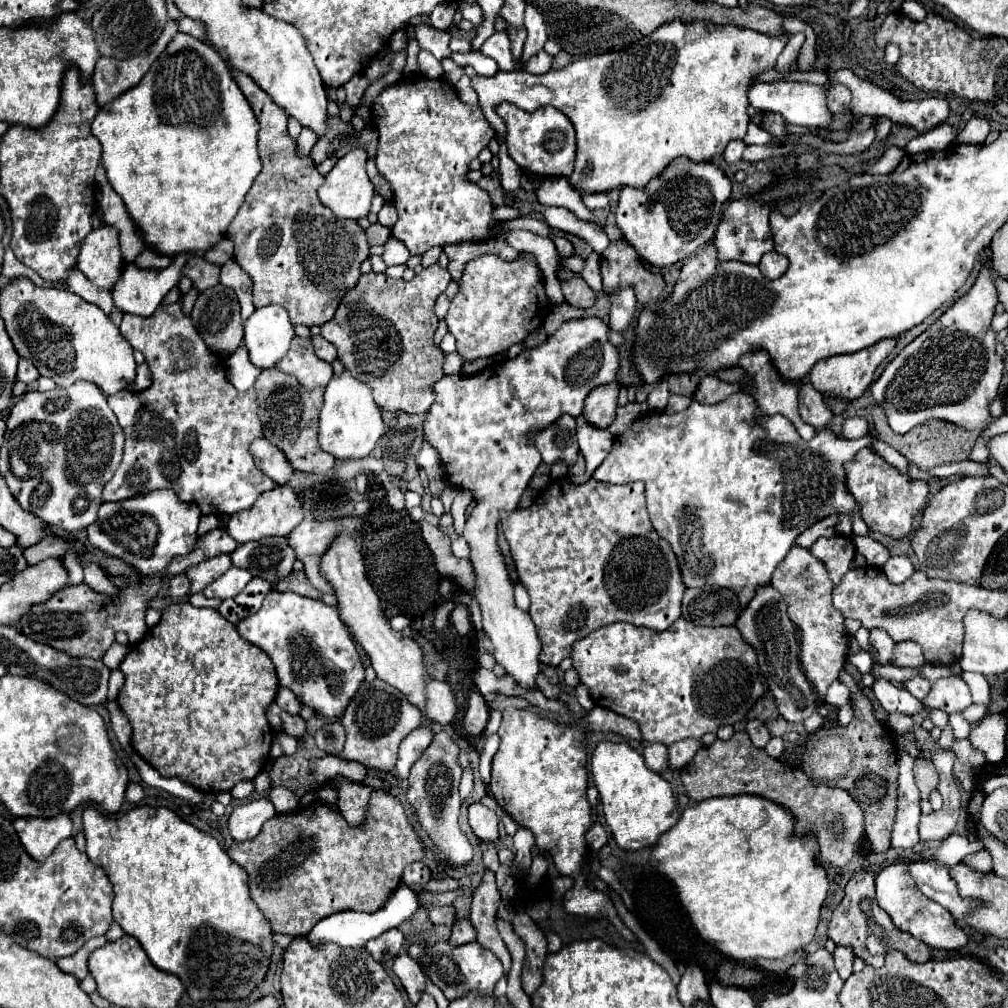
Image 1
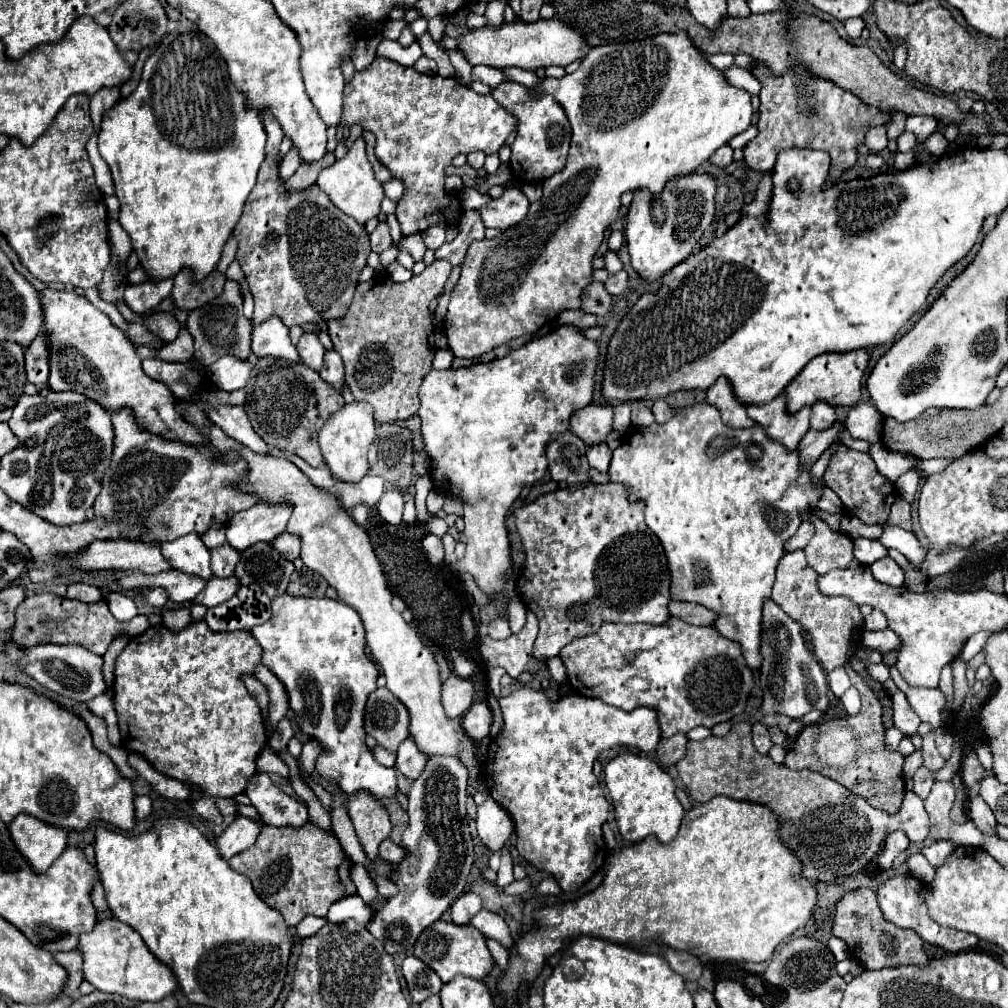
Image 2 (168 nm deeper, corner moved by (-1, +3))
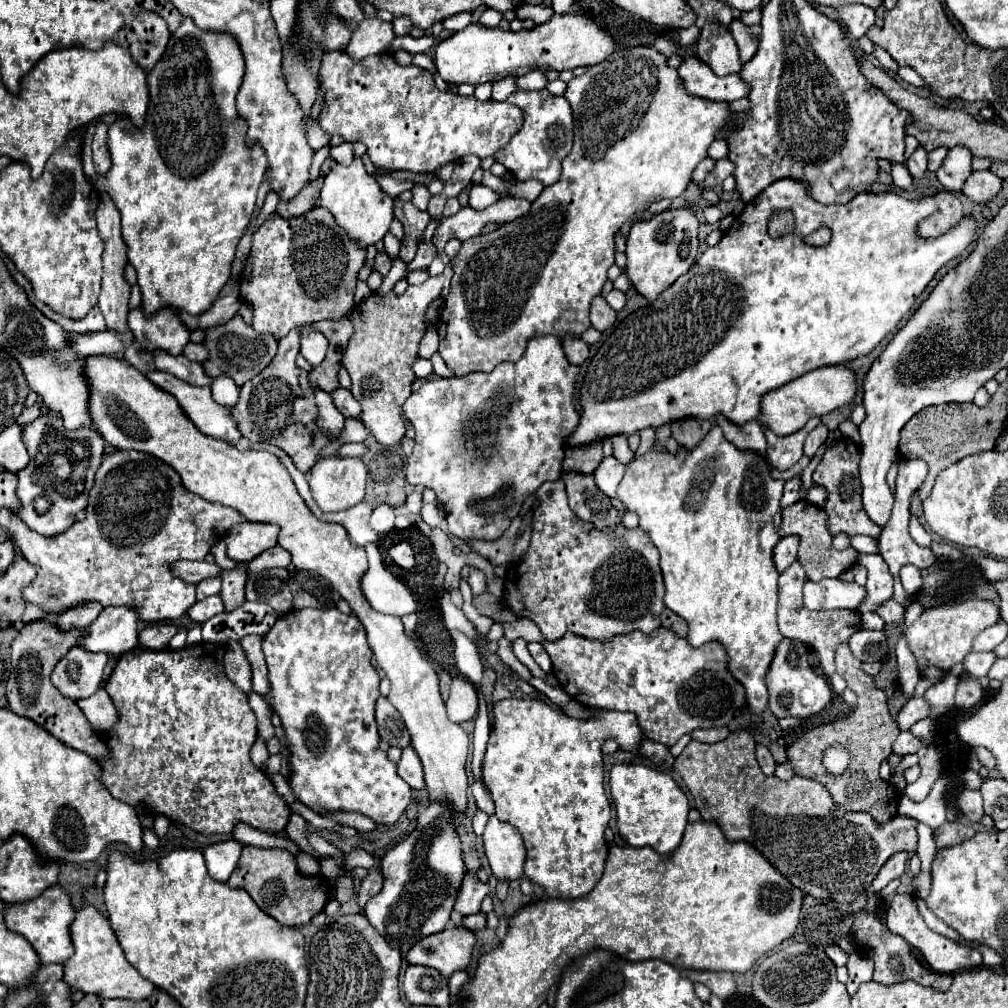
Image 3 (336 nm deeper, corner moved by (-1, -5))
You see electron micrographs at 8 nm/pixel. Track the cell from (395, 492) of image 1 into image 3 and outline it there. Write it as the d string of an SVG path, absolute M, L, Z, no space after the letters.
M387 503L375 507L375 511L371 515L371 527L377 533L387 533L387 531L395 529L395 509Z

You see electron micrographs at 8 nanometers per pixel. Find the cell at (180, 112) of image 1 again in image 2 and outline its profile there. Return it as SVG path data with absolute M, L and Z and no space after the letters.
M183 31L183 33L167 33L163 37L163 43L159 43L159 47L151 53L151 57L145 61L143 73L141 73L141 81L137 85L137 89L123 101L119 101L115 107L111 107L105 115L103 115L103 123L101 123L101 133L99 133L99 151L103 155L103 159L107 161L109 169L111 169L111 177L113 177L113 185L115 185L115 195L121 203L119 209L119 223L123 225L123 229L131 235L133 241L133 249L139 257L139 263L143 267L143 271L147 271L151 281L159 281L159 279L167 279L167 277L175 277L181 269L191 269L193 273L193 283L201 283L219 263L221 259L221 251L223 245L227 243L227 239L231 237L241 213L243 213L243 205L251 193L251 189L255 187L257 181L257 171L265 159L265 129L261 123L261 117L257 115L257 111L247 111L245 103L243 103L243 95L239 95L239 91L235 91L235 85L231 83L229 75L227 75L227 65L223 63L223 57L219 55L219 51L215 51L215 45L211 43L211 39L207 39L207 35L203 35L201 31Z

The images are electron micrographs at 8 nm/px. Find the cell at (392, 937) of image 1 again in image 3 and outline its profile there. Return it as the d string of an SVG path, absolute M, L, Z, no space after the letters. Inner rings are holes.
M417 801L417 827L401 843L397 843L393 849L389 849L385 853L385 857L381 859L381 867L383 867L383 875L385 875L383 889L363 909L363 915L367 917L371 927L375 927L389 941L389 945L393 949L399 949L403 953L407 953L423 937L439 933L449 925L449 915L451 915L453 903L459 895L463 877L467 873L467 865L463 861L461 839L459 839L457 827L455 827L455 811L451 811L451 809L453 807L447 805L447 801L441 801L441 803L439 801L427 801L427 803ZM391 925L395 925L395 933L389 931Z

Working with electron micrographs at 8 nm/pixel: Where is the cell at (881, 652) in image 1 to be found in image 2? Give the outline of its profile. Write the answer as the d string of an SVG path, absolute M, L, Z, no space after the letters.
M871 611L865 617L865 629L871 629L871 631L883 631L883 629L887 629L885 615L881 611Z

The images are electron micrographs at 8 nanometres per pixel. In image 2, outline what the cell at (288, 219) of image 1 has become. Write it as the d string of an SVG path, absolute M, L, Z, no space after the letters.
M271 113L263 115L263 125L267 131L267 159L259 169L257 185L253 187L245 211L233 231L233 235L239 241L237 261L241 263L245 281L255 299L253 323L263 323L263 319L269 319L271 315L277 315L287 327L301 325L305 321L327 323L329 319L339 319L347 313L353 301L359 273L365 267L365 261L371 253L369 235L363 225L355 223L355 219L339 211L317 185L293 193L285 189L279 177L279 167L275 163L283 131L279 123L271 117Z

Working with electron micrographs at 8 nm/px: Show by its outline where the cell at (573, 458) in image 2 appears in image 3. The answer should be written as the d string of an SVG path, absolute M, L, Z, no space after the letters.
M567 471L561 473L561 481L565 483L565 491L569 497L569 507L581 519L595 523L595 527L611 529L619 521L619 511L609 507L609 497L599 491L593 475Z

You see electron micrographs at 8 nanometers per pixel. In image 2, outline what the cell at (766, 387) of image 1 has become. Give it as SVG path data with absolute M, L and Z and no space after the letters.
M779 395L777 401L765 405L747 405L745 409L747 415L765 429L765 435L773 441L779 441L787 451L793 451L809 431L811 409L803 407L799 413L791 415L785 409L783 395Z

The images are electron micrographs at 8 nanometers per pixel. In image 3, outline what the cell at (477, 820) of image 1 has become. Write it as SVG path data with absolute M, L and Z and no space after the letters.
M489 815L483 831L483 849L489 867L497 879L517 879L523 875L523 839L515 827Z

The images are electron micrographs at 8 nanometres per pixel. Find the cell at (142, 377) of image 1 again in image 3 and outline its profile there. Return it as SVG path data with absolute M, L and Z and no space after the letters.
M149 371L149 373L147 373L147 379L149 379L151 383L155 383L159 389L171 393L171 395L179 401L179 405L181 405L181 409L185 411L185 415L187 415L187 417L197 425L197 429L203 431L205 435L209 435L209 437L213 437L213 439L219 439L219 441L225 441L225 443L229 443L229 445L235 445L235 443L241 439L241 433L239 433L239 429L237 429L237 425L235 425L235 419L233 419L233 415L231 415L231 407L223 407L223 405L215 403L213 397L211 397L211 389L209 389L209 387L195 387L195 385L191 385L191 383L187 383L187 381L177 379L177 377L171 375L171 373L161 373L161 371Z

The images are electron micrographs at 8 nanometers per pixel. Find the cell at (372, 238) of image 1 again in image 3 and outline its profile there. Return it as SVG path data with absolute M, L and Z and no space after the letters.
M377 251L377 255L375 255L375 267L377 267L377 271L379 271L381 275L387 275L389 269L391 269L391 259L389 259L389 255L383 253L383 251Z

